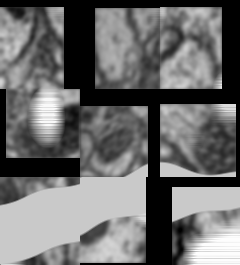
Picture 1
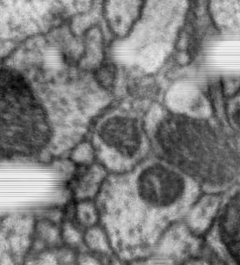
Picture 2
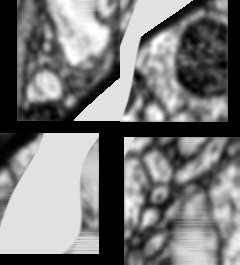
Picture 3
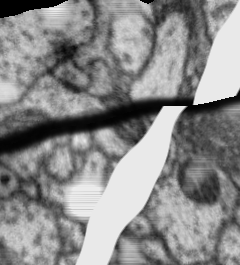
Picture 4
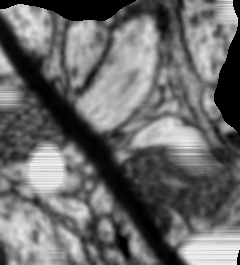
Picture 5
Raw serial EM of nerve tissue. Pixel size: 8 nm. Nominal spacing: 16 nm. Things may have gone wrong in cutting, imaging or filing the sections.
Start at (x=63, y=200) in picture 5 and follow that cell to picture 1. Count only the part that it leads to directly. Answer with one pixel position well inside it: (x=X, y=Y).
(x=230, y=141)

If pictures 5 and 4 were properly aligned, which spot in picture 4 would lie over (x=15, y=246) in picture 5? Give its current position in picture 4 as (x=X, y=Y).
(x=20, y=253)

